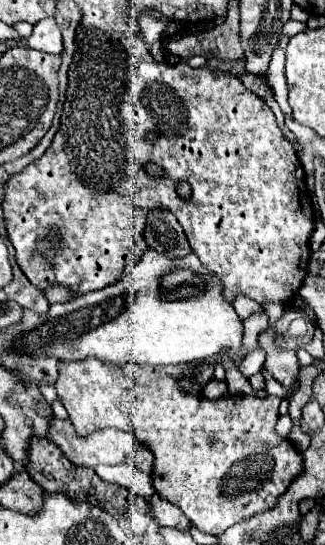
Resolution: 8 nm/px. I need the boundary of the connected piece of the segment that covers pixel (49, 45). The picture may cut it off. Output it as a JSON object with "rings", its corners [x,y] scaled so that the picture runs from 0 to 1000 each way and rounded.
{"rings":[[[160,31],[129,35],[105,46],[105,61],[92,72],[80,72],[80,83],[129,97],[191,97],[191,57]]]}

